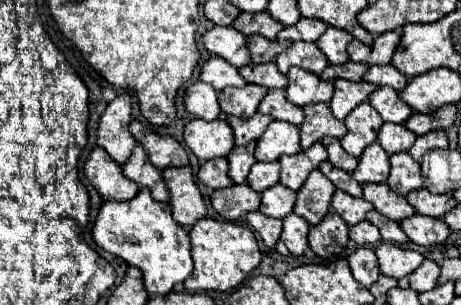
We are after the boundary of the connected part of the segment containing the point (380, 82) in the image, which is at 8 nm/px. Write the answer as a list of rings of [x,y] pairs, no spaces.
[[[392,64],[386,66],[370,66],[368,72],[362,76],[364,82],[376,84],[376,86],[392,86],[394,90],[404,90],[408,78],[400,74]]]

